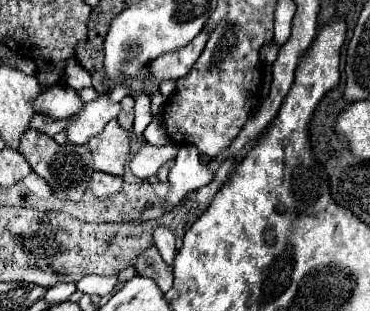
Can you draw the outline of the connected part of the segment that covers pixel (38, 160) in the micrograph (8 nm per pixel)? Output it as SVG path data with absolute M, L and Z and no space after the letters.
M27 129L25 135L21 137L19 153L27 159L31 169L47 181L47 185L55 193L63 193L71 201L79 201L89 187L89 179L93 173L93 161L91 161L91 149L89 145L59 145L53 137L37 131L37 129Z

